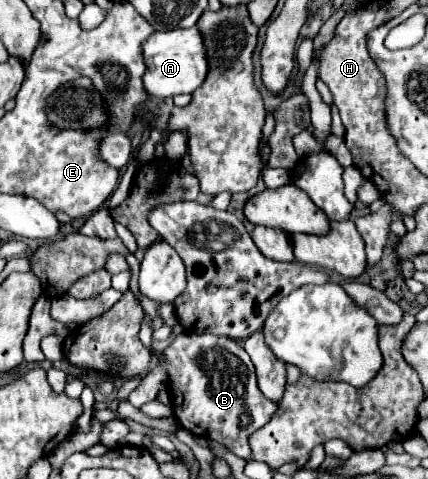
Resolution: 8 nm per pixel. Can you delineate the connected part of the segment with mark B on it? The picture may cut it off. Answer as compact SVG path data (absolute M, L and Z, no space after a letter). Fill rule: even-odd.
M180 333L160 357L164 359L162 365L168 375L166 389L178 423L192 435L218 441L234 455L252 461L248 437L270 421L276 403L260 393L254 365L242 345L228 337Z

